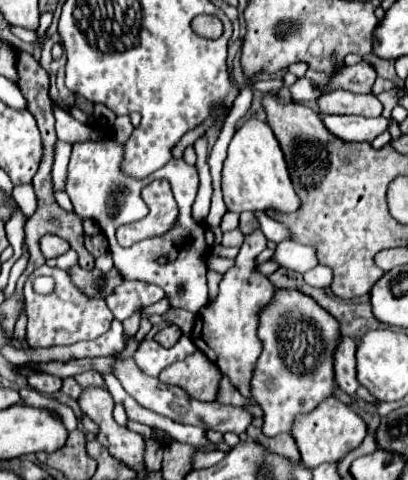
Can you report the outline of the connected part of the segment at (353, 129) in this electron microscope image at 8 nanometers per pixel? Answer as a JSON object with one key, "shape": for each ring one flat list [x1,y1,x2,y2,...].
{"shape":[[322,115,322,123,342,141,374,141,376,135,388,129,386,117,364,119,358,115]]}

